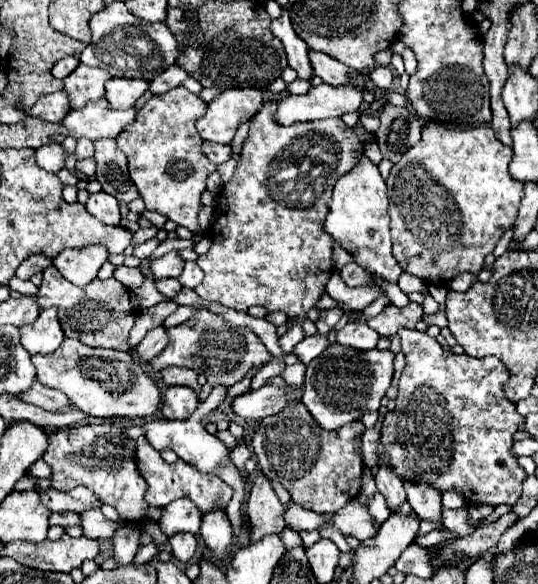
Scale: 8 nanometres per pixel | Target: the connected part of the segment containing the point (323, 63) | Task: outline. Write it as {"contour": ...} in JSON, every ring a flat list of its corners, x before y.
{"contour":[[309,48,309,60,313,64,313,74,319,76,323,82,333,86,355,84,357,88,365,88,363,76,359,72,353,72,345,64,339,64,339,60,331,60,331,56,321,52,311,52,311,48]]}

